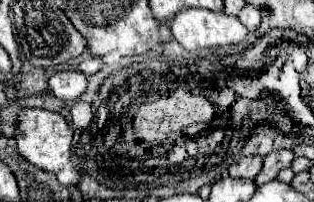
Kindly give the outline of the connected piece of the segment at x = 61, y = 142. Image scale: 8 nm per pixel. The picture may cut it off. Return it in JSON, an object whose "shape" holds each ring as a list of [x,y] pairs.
{"shape":[[[22,108],[18,112],[18,122],[16,122],[16,144],[18,144],[18,154],[30,162],[32,166],[54,172],[58,182],[62,186],[74,186],[78,184],[80,174],[72,166],[70,160],[70,146],[72,146],[72,130],[66,124],[62,114],[50,112],[50,110],[40,110],[40,108]]]}

